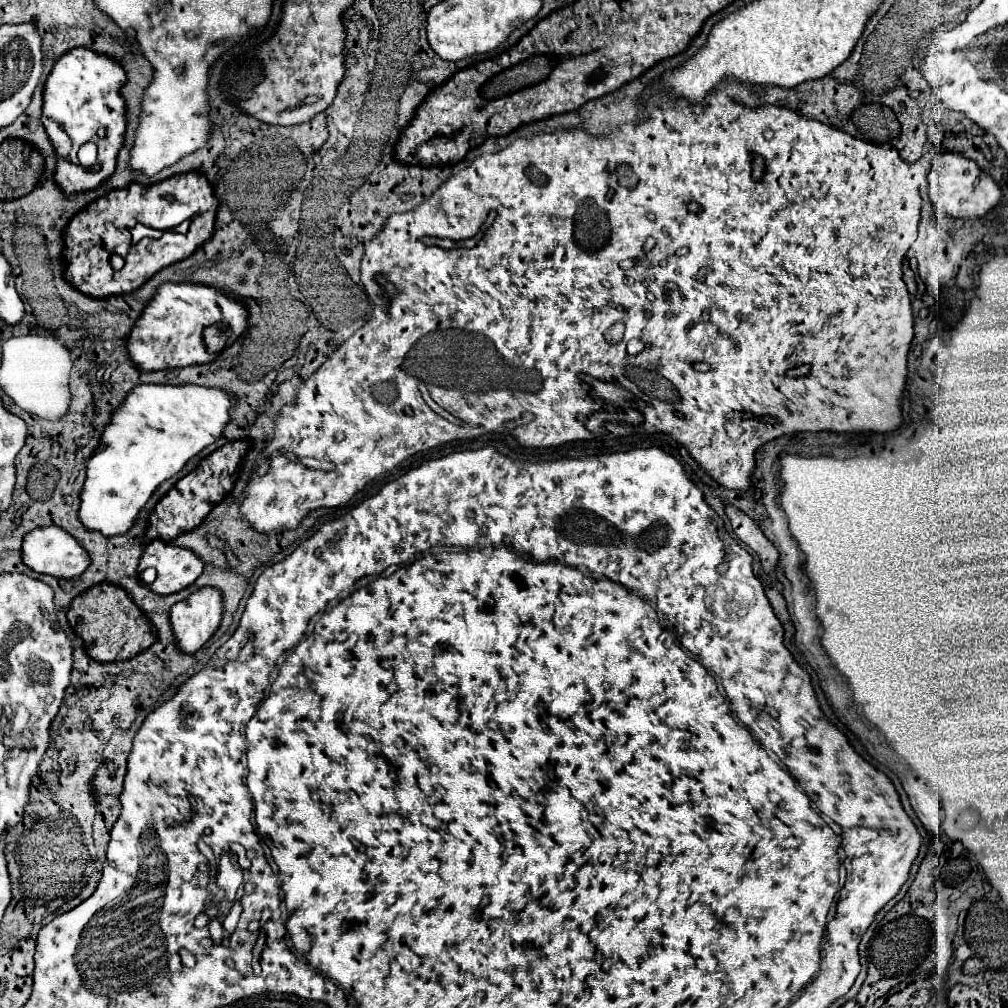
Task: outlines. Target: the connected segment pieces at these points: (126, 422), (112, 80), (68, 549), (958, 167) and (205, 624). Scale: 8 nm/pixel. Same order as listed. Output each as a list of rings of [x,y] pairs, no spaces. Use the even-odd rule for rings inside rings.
[[[141,384],[133,388],[127,400],[113,412],[111,424],[101,436],[101,444],[87,462],[87,480],[81,492],[79,518],[85,528],[99,530],[101,534],[117,536],[127,534],[141,508],[147,504],[151,494],[171,476],[175,476],[195,454],[213,444],[231,420],[231,408],[235,406],[235,394],[221,388],[205,388],[197,384]]]
[[[83,46],[67,50],[55,62],[43,92],[43,124],[59,158],[55,180],[67,194],[97,188],[113,174],[117,152],[123,146],[127,130],[127,108],[121,94],[125,82],[127,74],[115,58]],[[87,140],[97,144],[97,162],[93,166],[81,166],[77,160],[77,150]]]
[[[45,526],[45,528],[35,528],[25,536],[23,562],[39,574],[49,574],[55,578],[75,578],[87,570],[91,558],[87,550],[83,550],[83,546],[67,530],[59,526]]]
[[[945,152],[945,154],[937,156],[931,164],[931,172],[929,172],[927,180],[929,180],[929,194],[931,194],[933,206],[943,202],[945,212],[951,218],[979,218],[979,216],[985,216],[1001,200],[1001,188],[991,178],[991,174],[981,170],[975,160],[965,158],[963,154],[957,154],[957,152]]]
[[[203,586],[187,600],[171,608],[171,624],[179,648],[187,654],[199,650],[219,628],[223,618],[223,594],[213,586]]]

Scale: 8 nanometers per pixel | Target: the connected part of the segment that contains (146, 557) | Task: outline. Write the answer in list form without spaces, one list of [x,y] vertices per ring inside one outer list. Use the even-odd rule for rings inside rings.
[[[151,540],[143,550],[139,570],[149,566],[157,568],[157,578],[149,588],[157,594],[171,594],[193,584],[201,576],[205,562],[189,548]]]

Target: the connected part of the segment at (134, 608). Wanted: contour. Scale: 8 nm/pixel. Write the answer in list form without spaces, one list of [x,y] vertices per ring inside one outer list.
[[[101,582],[97,586],[91,586],[91,590],[79,594],[71,602],[67,618],[71,628],[83,638],[87,654],[103,662],[133,658],[157,640],[157,630],[147,614],[133,602],[127,590],[111,582]]]

